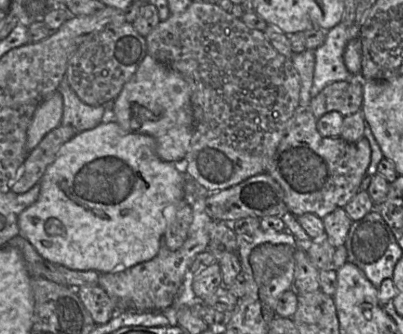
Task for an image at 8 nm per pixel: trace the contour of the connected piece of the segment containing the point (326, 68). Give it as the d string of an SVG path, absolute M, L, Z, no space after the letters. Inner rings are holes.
M342 22L331 28L325 42L315 50L315 67L311 98L315 97L325 86L336 81L359 82L361 75L348 71L343 61L343 53L347 43L359 37L360 26L354 23L347 26Z

